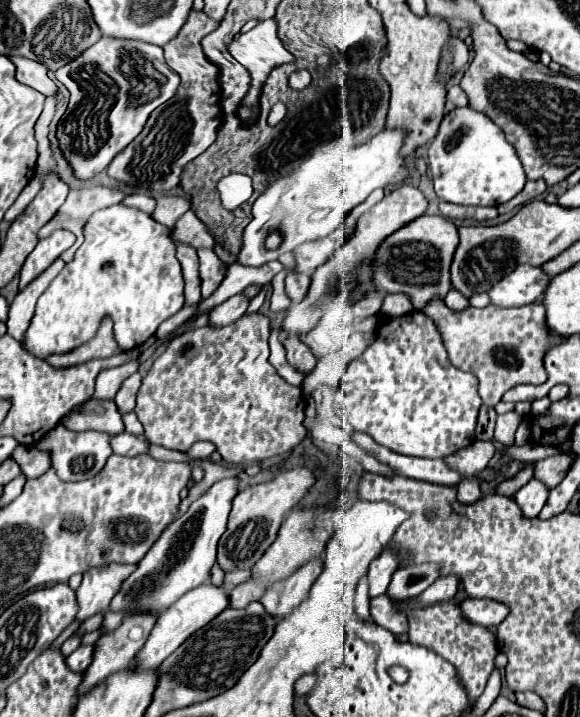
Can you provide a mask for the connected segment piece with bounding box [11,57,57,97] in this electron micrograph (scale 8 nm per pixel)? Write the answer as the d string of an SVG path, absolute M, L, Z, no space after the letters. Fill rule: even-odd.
M11 57L11 61L17 65L17 79L23 85L29 85L31 89L43 93L45 97L57 95L57 87L49 79L47 69L41 63L35 63L35 61L25 59L25 57Z

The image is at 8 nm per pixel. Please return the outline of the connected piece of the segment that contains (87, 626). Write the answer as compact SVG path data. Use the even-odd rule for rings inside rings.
M97 613L97 615L89 617L87 621L83 621L83 623L81 623L79 631L81 631L81 633L89 633L89 631L99 629L99 627L101 627L101 623L103 623L103 615L105 615L105 613Z

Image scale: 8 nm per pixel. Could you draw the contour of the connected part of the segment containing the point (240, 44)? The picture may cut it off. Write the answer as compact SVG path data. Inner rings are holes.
M267 19L259 22L257 27L253 27L251 31L239 35L233 39L233 43L227 47L227 51L233 55L233 59L237 59L237 63L241 63L249 75L251 75L251 89L247 93L247 97L241 101L241 105L255 105L259 107L259 95L261 95L261 87L267 79L267 75L271 73L271 69L275 69L277 65L285 65L291 63L295 57L283 47L281 39L277 37L277 23L275 19Z

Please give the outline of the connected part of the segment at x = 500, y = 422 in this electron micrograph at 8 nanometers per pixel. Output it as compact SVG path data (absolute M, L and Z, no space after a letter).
M515 411L499 415L497 417L497 427L495 427L495 441L499 441L501 445L513 445L515 443L515 431L521 423L521 415L517 415Z

